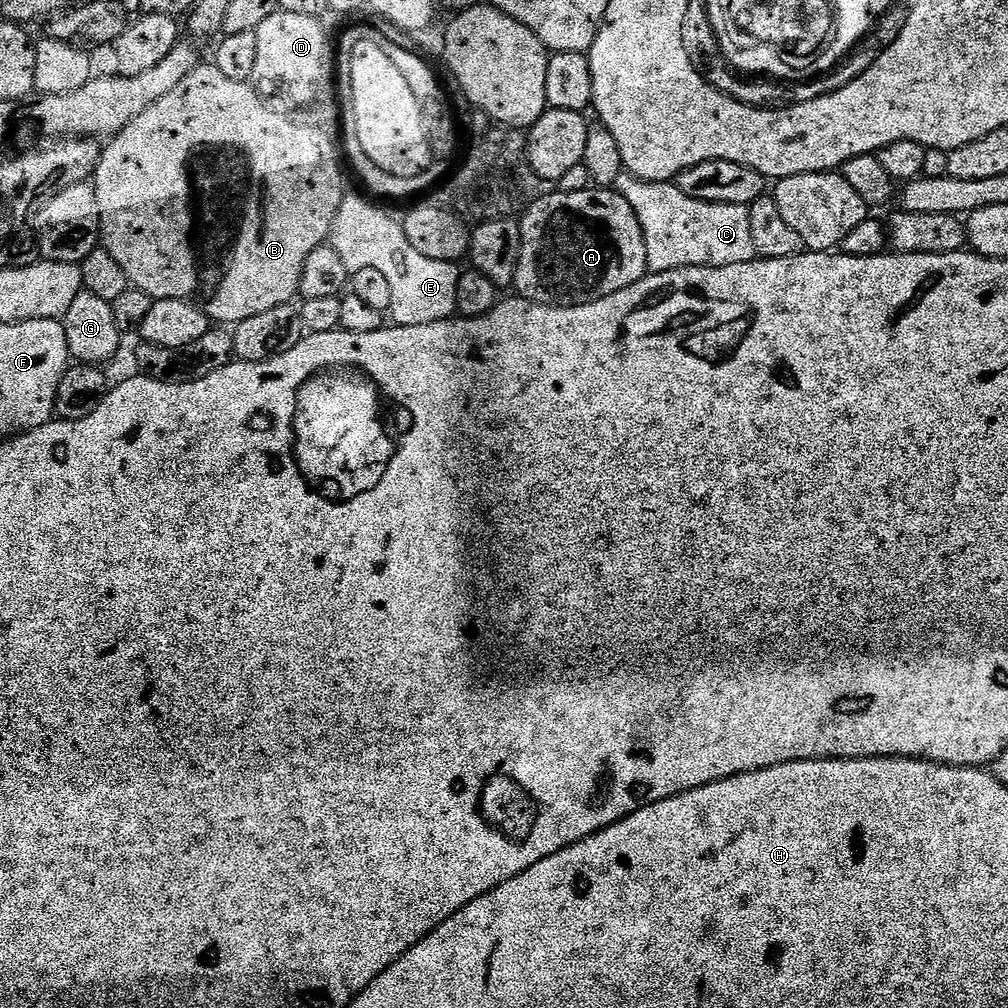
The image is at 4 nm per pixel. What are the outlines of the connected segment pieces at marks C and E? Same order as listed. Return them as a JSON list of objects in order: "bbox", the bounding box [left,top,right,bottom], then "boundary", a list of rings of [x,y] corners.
[{"bbox":[614,174,757,273],"boundary":[[[627,174],[616,179],[614,188],[630,202],[642,226],[649,273],[691,266],[717,268],[757,259],[747,204],[706,202],[690,198],[675,182],[640,180]]]},{"bbox":[330,200,461,326],"boundary":[[[360,200],[352,208],[352,225],[337,223],[330,237],[331,247],[342,258],[349,273],[374,266],[390,285],[390,320],[396,326],[426,326],[457,315],[456,295],[461,269],[451,260],[426,258],[410,246],[403,223],[380,208]]]}]

